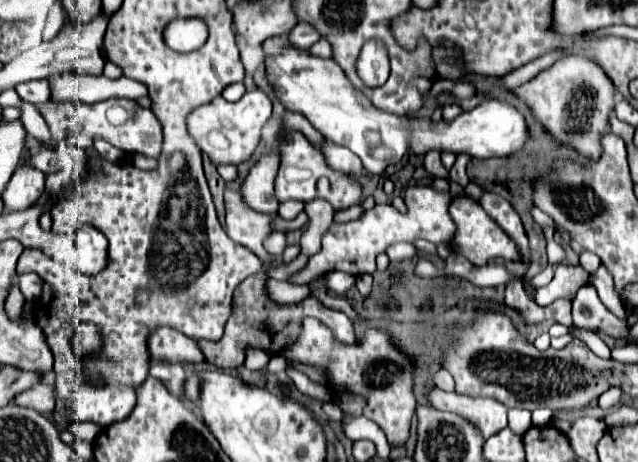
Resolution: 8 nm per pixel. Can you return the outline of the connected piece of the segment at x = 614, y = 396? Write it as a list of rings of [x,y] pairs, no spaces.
[[[610,387],[599,397],[598,404],[602,409],[609,410],[620,402],[621,394],[622,391],[618,387]]]

